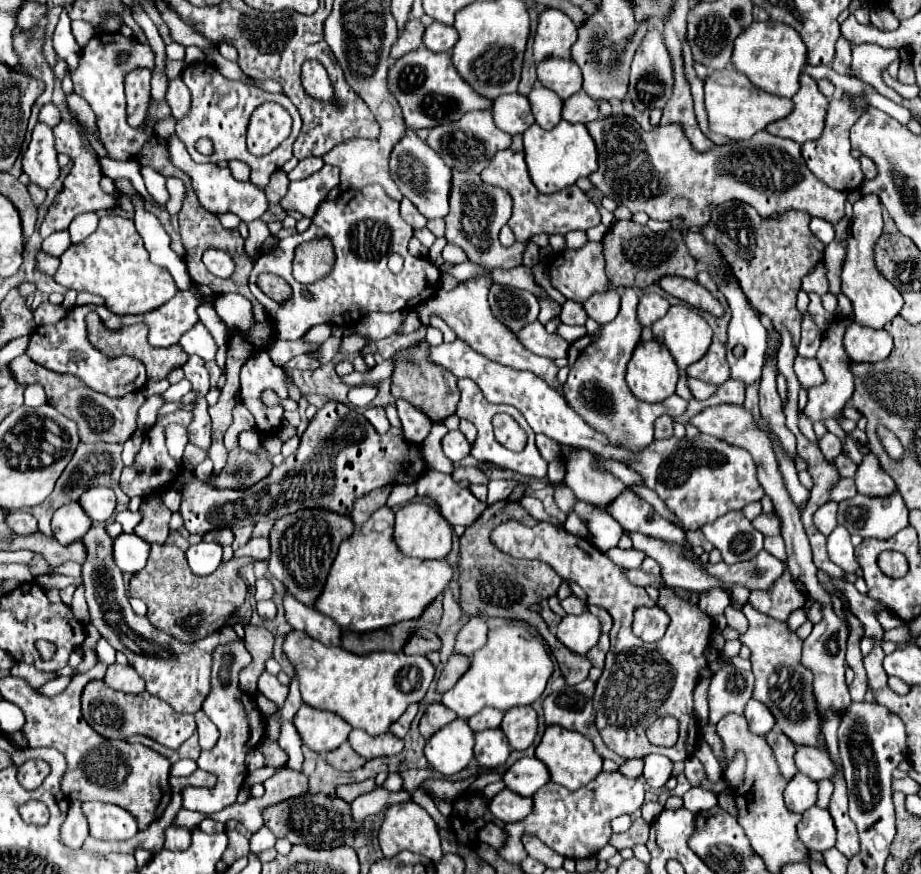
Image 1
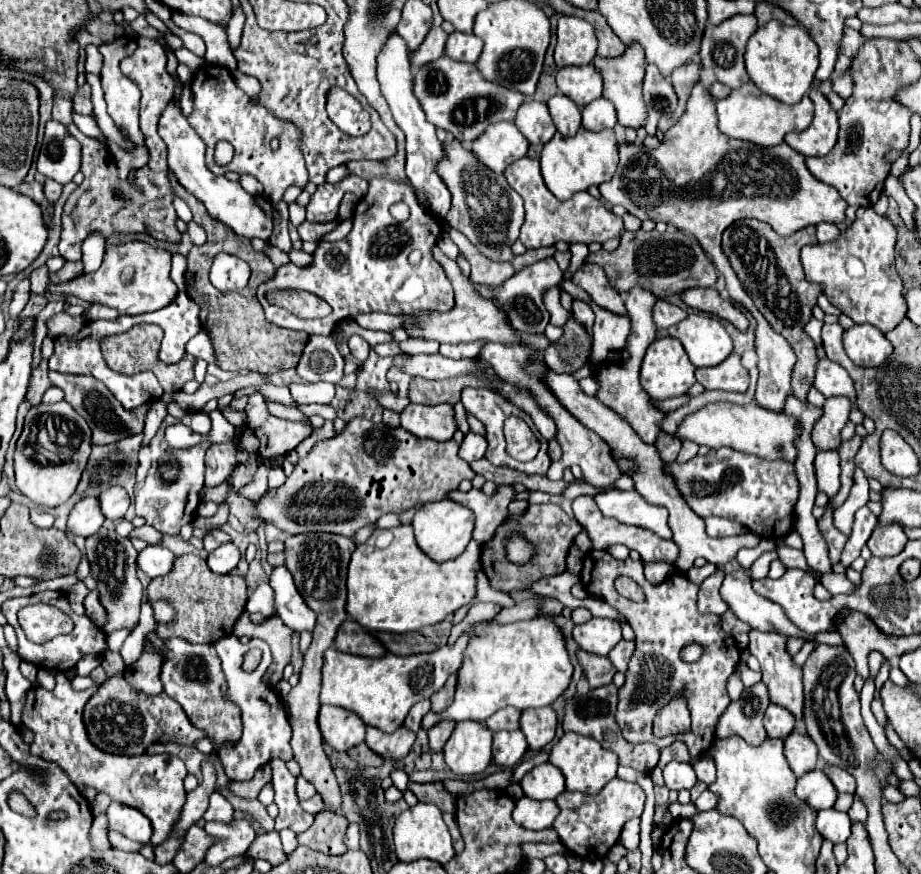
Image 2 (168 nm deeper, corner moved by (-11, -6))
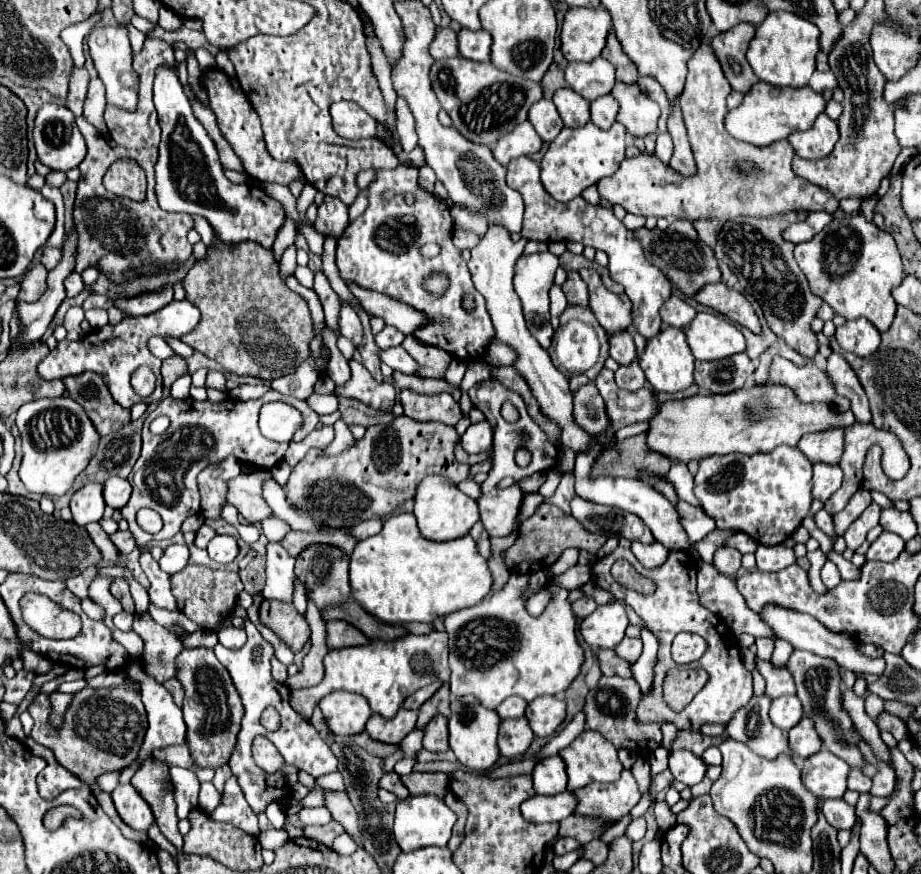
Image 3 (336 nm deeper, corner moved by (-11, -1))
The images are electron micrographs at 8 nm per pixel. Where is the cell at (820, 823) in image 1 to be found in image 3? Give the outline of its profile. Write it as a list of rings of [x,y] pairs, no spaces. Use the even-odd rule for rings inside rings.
[[[826,799],[822,813],[828,819],[828,823],[834,825],[836,829],[852,829],[854,827],[854,821],[856,821],[854,807],[842,799]]]

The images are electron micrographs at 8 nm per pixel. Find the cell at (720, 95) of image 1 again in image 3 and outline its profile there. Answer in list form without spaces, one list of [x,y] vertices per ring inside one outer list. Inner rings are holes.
[[[756,83],[744,97],[742,105],[726,115],[726,129],[732,137],[756,147],[772,145],[774,141],[788,139],[794,131],[808,131],[816,117],[824,113],[826,99],[822,93],[806,87],[776,87],[770,83]]]

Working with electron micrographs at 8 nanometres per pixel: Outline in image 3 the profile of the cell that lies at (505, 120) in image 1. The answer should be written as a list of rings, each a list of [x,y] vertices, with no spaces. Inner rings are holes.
[[[540,99],[538,103],[532,105],[532,109],[530,109],[530,113],[528,113],[528,121],[534,125],[536,133],[538,133],[546,143],[554,141],[556,135],[558,135],[558,133],[562,131],[562,127],[564,127],[564,123],[562,123],[562,119],[560,119],[554,103],[548,101],[548,99]]]

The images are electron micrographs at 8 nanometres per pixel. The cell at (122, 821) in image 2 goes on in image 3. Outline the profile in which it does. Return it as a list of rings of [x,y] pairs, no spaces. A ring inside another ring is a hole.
[[[130,783],[118,785],[112,791],[112,799],[124,823],[128,823],[136,831],[148,831],[148,827],[154,821],[154,813],[150,805],[140,797],[140,793]]]

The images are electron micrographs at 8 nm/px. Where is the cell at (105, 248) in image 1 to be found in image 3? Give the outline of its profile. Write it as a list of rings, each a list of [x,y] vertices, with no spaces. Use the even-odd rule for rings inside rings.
[[[164,287],[158,293],[146,293],[134,299],[116,299],[114,305],[134,317],[140,317],[140,315],[150,315],[154,311],[160,311],[170,301],[172,301],[172,287]]]

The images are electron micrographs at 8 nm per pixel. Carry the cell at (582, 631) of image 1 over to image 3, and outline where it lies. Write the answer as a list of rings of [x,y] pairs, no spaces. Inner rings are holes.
[[[612,601],[600,605],[592,615],[588,615],[580,625],[580,633],[590,647],[614,649],[622,641],[626,627],[628,615],[624,605]]]

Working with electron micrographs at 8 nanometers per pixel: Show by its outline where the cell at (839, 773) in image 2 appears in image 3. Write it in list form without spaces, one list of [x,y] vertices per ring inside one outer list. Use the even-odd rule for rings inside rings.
[[[854,767],[850,771],[850,775],[848,775],[848,789],[858,791],[858,793],[868,793],[870,787],[872,787],[872,779],[866,777],[866,775],[862,775],[862,771]]]

